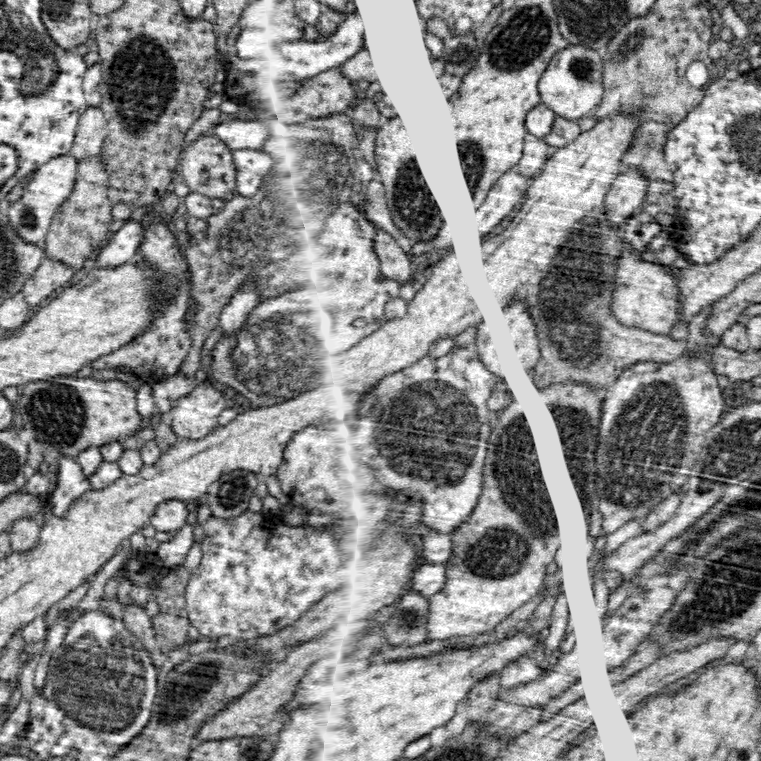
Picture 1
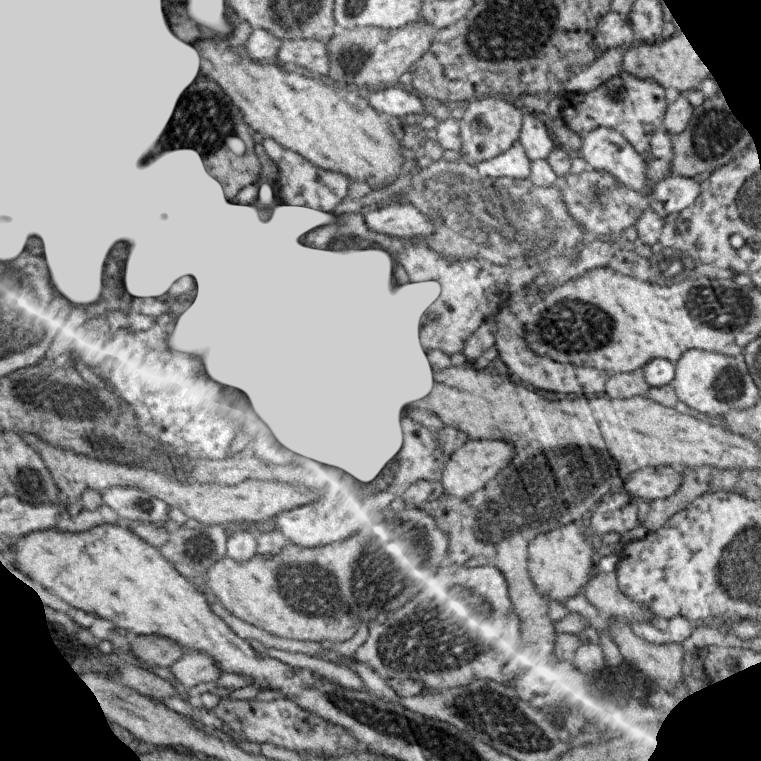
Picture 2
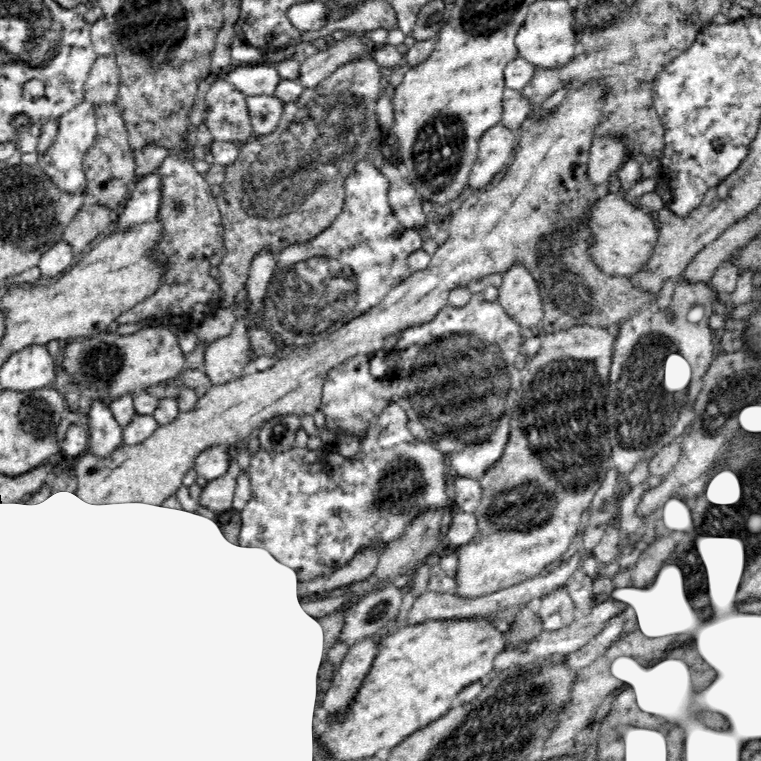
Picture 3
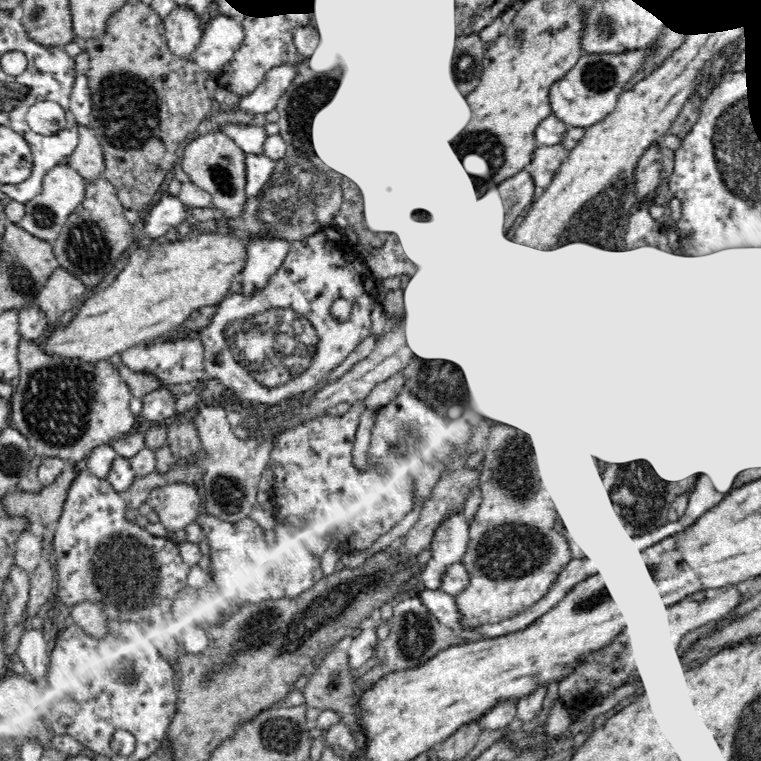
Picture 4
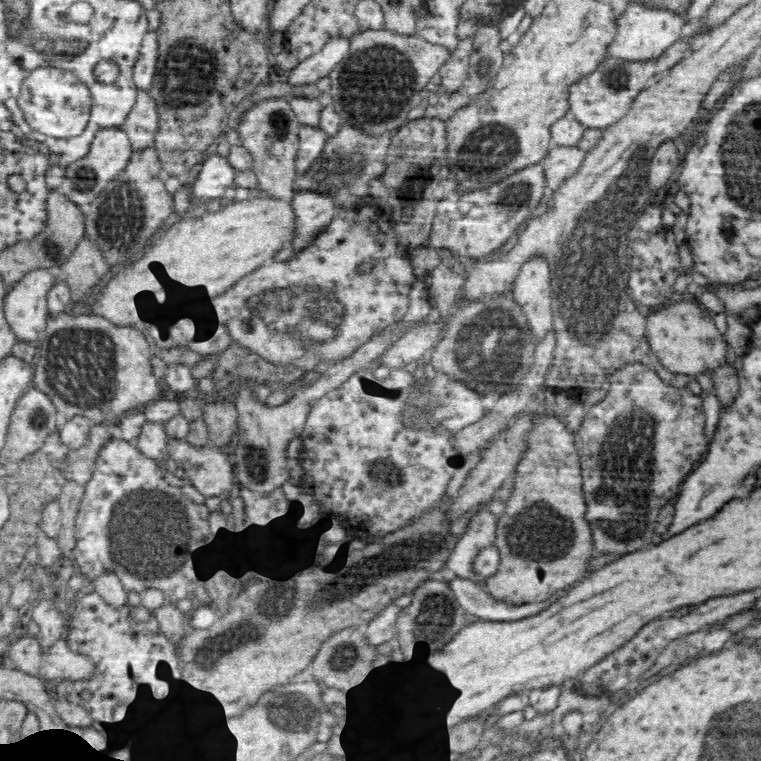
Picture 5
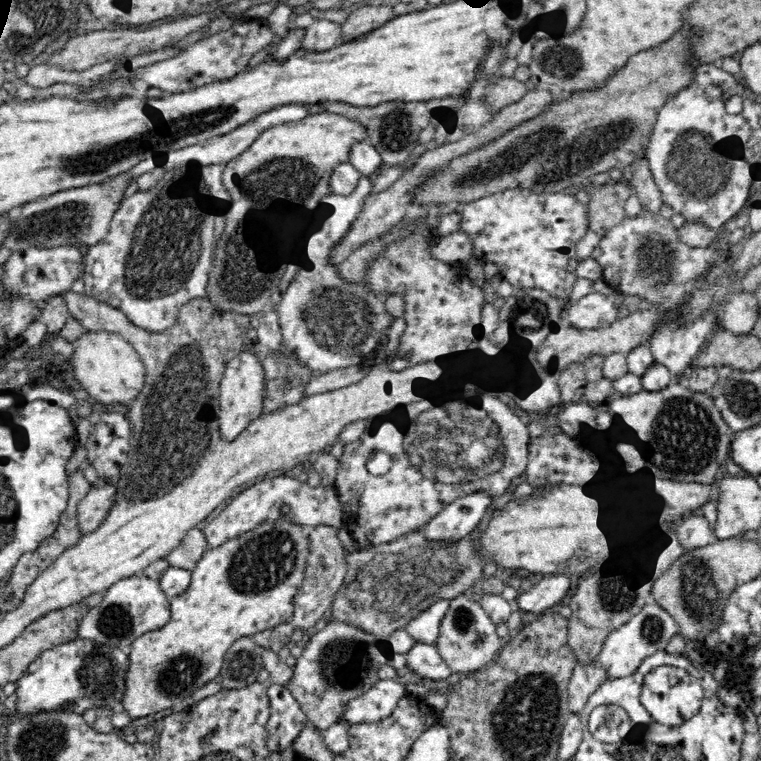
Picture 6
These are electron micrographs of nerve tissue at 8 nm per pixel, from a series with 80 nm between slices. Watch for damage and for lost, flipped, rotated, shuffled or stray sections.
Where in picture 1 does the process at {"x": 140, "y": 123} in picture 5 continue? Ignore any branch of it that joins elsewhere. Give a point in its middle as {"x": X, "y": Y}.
{"x": 90, "y": 136}

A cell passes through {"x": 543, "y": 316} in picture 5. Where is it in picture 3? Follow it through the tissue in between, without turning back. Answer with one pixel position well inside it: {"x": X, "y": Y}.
{"x": 519, "y": 295}

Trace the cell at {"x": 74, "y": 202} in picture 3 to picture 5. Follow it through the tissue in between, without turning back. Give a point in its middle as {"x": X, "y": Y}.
{"x": 64, "y": 228}

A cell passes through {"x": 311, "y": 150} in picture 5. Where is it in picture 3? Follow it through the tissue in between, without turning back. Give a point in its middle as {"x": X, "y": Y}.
{"x": 264, "y": 112}

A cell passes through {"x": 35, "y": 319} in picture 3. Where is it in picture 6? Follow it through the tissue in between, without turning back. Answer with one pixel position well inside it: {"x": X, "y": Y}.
{"x": 567, "y": 530}

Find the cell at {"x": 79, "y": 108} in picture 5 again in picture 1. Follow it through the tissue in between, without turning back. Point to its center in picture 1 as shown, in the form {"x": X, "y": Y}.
{"x": 0, "y": 164}

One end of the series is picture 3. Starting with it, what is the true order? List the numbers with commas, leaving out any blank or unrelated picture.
3, 1, 2, 6, 4, 5

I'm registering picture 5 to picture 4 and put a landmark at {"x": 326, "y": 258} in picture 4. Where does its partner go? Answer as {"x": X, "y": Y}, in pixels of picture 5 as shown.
{"x": 366, "y": 232}

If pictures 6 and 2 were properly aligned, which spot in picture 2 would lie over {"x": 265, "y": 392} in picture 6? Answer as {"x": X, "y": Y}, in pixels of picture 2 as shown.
{"x": 465, "y": 448}

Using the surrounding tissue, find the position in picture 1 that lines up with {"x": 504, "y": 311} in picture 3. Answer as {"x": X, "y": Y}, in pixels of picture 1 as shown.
{"x": 479, "y": 362}

